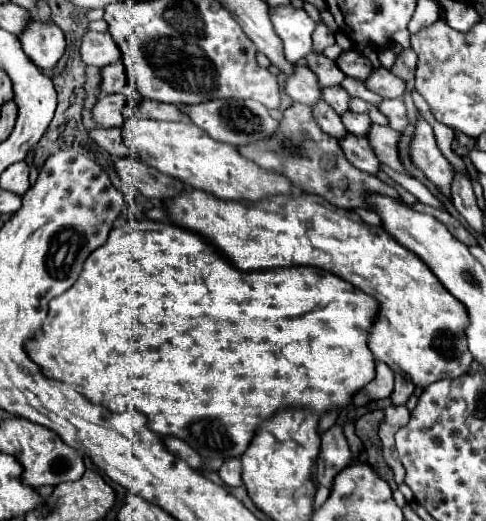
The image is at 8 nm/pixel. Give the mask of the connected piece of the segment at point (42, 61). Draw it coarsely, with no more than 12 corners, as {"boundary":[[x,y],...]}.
{"boundary":[[30,16],[18,34],[26,56],[42,70],[64,52],[64,34],[54,22]]}

